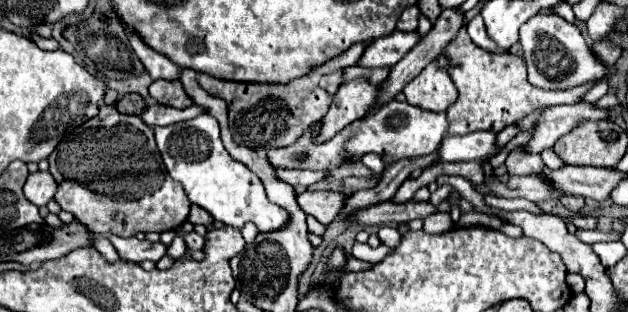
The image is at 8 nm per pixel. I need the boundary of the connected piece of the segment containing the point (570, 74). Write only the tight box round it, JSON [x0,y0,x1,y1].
[520,16,610,90]

